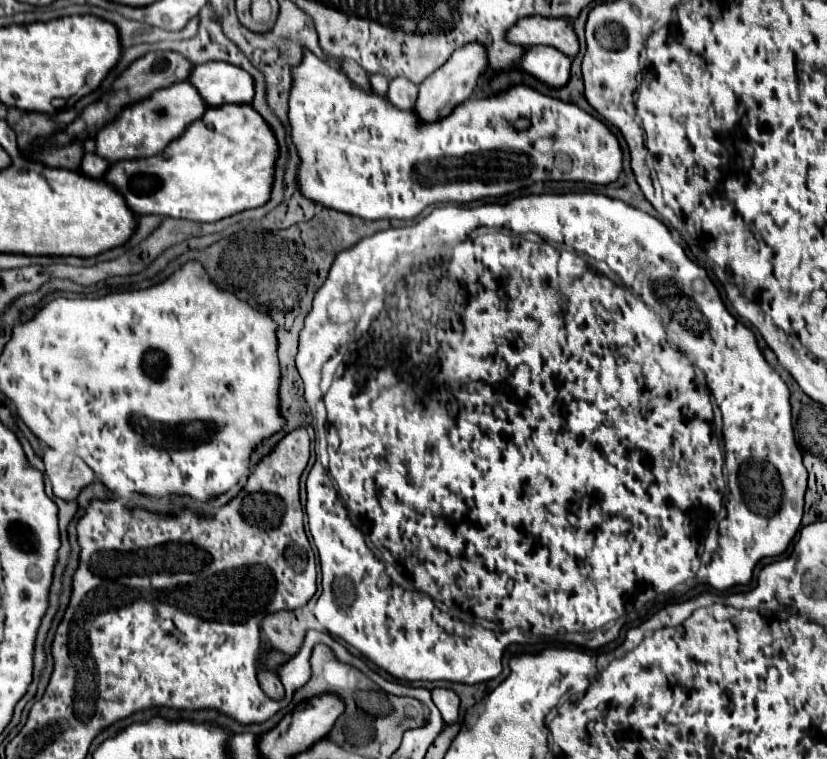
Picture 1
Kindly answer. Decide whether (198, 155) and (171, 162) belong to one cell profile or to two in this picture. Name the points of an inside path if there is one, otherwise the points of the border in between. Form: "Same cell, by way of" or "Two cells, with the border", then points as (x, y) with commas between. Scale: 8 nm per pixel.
Same cell, by way of (185, 159)

